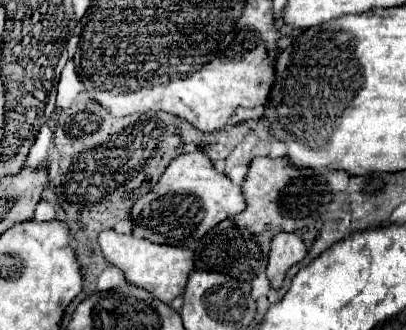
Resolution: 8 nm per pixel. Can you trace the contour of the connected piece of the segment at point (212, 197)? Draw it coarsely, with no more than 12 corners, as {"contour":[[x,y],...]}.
{"contour":[[204,152],[174,158],[134,204],[132,234],[188,246],[240,214]]}

